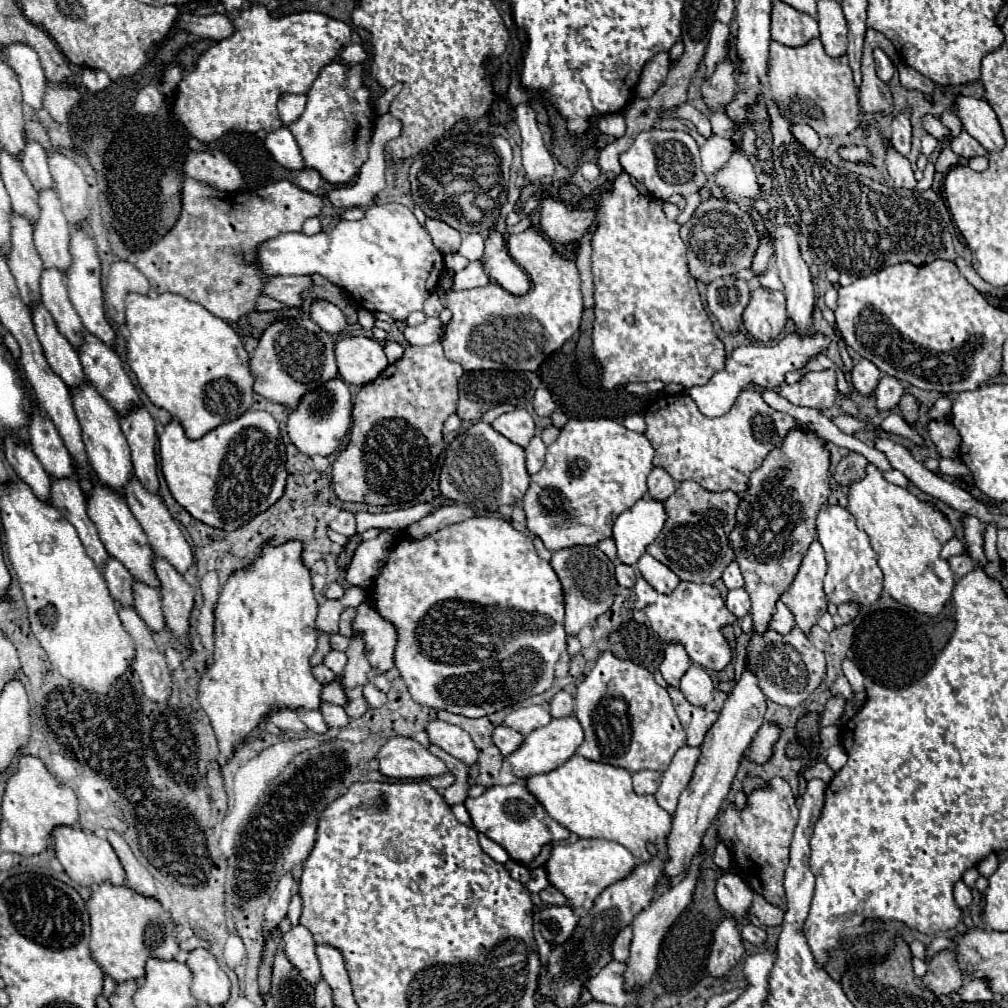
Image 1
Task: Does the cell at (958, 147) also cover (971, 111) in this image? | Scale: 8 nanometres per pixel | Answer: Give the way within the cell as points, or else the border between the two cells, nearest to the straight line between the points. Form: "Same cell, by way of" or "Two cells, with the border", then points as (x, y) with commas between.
Two cells, with the border (963, 130), (968, 131), (973, 138), (976, 138), (978, 143), (986, 149), (987, 154)

